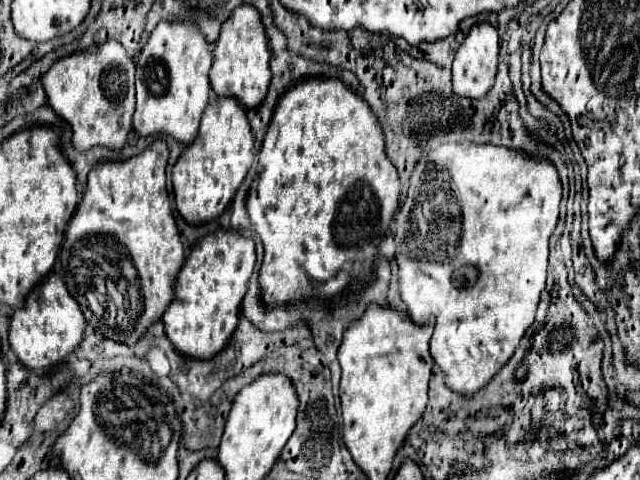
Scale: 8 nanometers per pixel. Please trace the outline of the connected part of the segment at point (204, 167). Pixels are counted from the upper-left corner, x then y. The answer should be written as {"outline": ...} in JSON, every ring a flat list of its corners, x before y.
{"outline":[[235,98,213,100,203,112,197,138,185,148,185,152,181,154,171,172,175,204,179,214,189,224,221,216,223,210,231,204,235,190,241,186,253,158,255,158,255,136,247,120,245,106,239,104]]}

